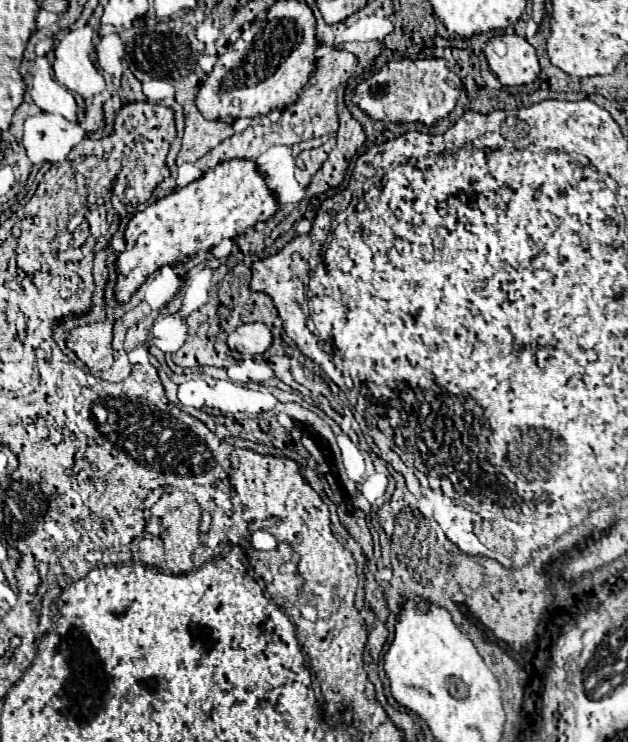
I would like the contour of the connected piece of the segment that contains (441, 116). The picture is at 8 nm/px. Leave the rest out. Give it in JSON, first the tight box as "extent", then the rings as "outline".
{"extent":[351,58,461,126],"outline":[[[401,58],[387,62],[379,72],[359,82],[351,94],[351,102],[373,120],[391,124],[421,122],[425,126],[437,126],[455,110],[461,88],[461,78],[447,66],[443,58]]]}

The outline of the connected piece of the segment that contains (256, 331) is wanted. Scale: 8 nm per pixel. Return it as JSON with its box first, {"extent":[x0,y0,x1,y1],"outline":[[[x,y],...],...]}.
{"extent":[227,322,271,354],"outline":[[[261,322],[241,324],[229,334],[227,344],[239,354],[261,354],[271,346],[271,330]]]}

